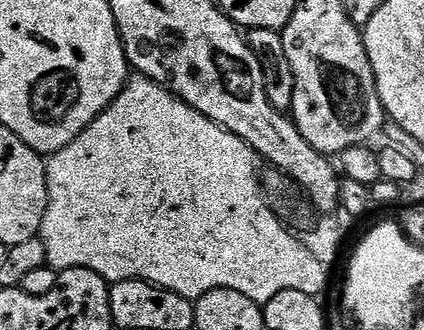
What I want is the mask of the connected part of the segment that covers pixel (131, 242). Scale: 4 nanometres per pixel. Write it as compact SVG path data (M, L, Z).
M135 74L117 94L117 98L108 106L76 140L69 142L65 150L57 150L47 160L47 209L39 236L45 242L47 267L64 272L70 268L84 268L101 274L101 278L111 284L122 280L144 280L150 284L161 286L165 290L173 290L173 294L181 294L189 301L197 301L207 292L218 288L237 290L237 294L245 294L260 306L268 304L281 290L301 290L309 292L318 299L317 284L327 283L330 271L318 267L314 259L309 258L308 247L284 221L275 214L275 209L267 203L267 197L261 183L260 161L255 151L237 134L217 126L205 114L193 110L181 98L173 95L168 88L163 88L149 78Z

